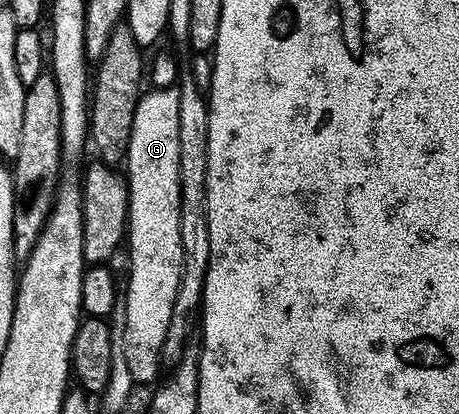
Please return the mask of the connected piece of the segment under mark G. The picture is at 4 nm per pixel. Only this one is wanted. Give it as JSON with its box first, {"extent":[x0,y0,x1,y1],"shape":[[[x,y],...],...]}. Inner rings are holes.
{"extent":[124,87,182,385],"shape":[[[177,87],[154,88],[147,91],[138,100],[132,122],[132,138],[126,151],[124,161],[124,179],[130,189],[130,218],[128,221],[128,248],[130,244],[130,281],[124,284],[124,308],[126,304],[126,341],[124,342],[124,358],[128,358],[128,374],[132,374],[135,385],[153,385],[159,379],[158,367],[163,367],[162,347],[168,334],[168,322],[172,318],[172,306],[176,302],[176,294],[182,277],[182,247],[180,246],[180,94]]]}

